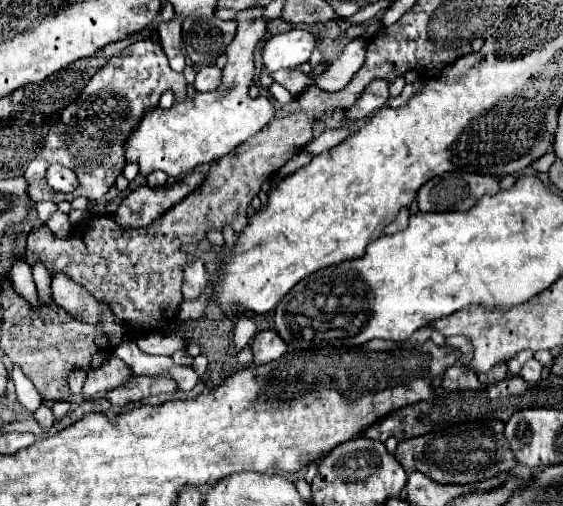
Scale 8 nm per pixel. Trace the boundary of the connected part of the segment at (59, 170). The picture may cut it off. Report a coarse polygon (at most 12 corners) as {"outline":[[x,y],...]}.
{"outline":[[61,164],[47,170],[53,190],[73,192],[75,172]]}

